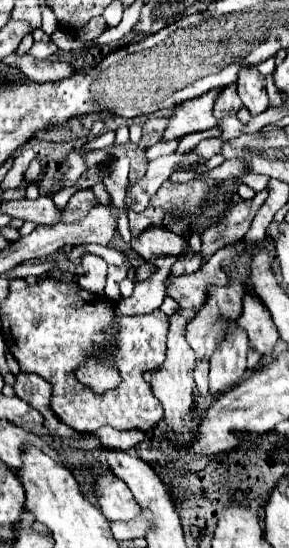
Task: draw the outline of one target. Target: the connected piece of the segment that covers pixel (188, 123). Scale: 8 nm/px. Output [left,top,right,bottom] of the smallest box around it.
[164,89,218,141]

